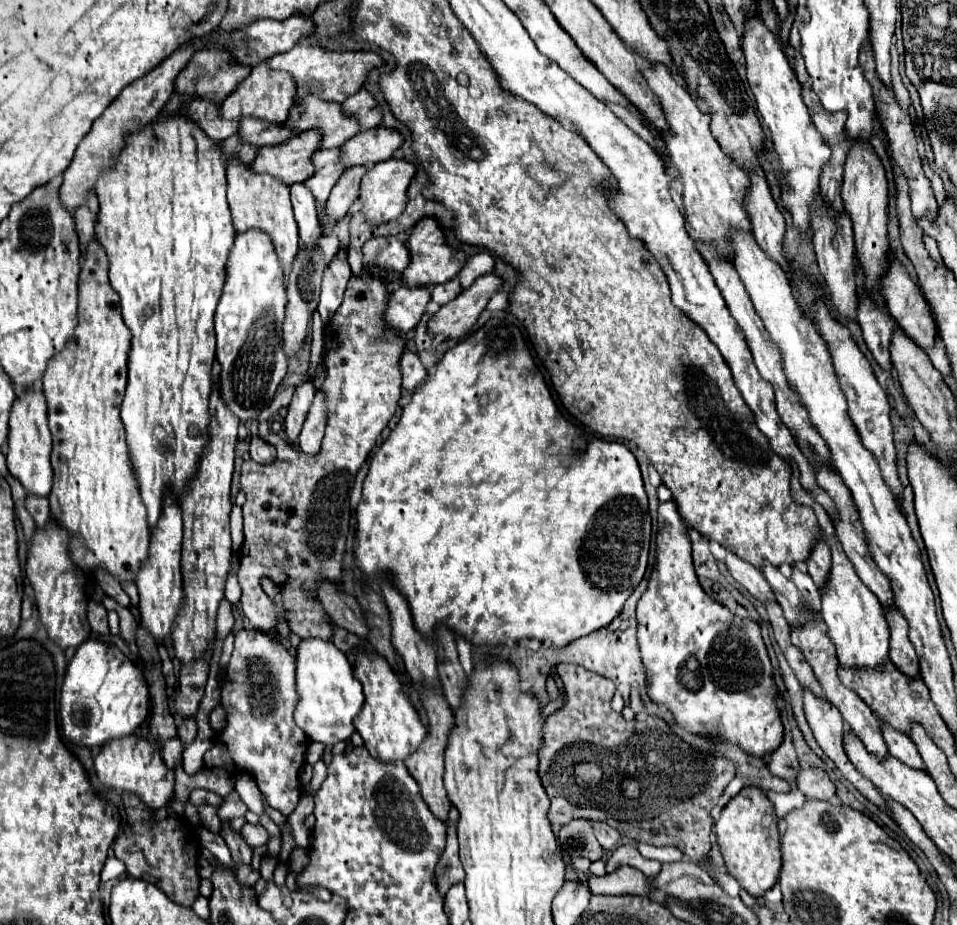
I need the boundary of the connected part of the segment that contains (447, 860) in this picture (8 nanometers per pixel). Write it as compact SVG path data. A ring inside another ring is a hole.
M452 822L448 826L448 844L444 854L438 860L436 866L436 882L438 882L438 892L444 896L448 888L456 882L464 880L464 868L458 858L458 840L456 840L456 824Z

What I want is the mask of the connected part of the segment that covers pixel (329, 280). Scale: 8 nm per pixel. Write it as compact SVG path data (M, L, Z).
M340 246L338 254L328 264L328 268L324 272L324 280L322 280L322 294L320 294L320 302L318 302L318 312L324 322L328 322L332 318L332 314L338 310L350 276L352 276L352 272L350 272L350 266L346 260L346 248Z

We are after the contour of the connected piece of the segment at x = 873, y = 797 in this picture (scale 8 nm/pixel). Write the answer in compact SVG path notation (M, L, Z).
M804 692L804 710L806 710L806 718L808 718L808 724L816 736L816 742L820 744L820 748L834 760L836 768L842 772L842 776L852 782L856 786L856 790L866 798L870 800L872 804L876 804L880 810L886 810L886 800L884 796L880 796L880 792L876 792L876 786L874 784L868 784L868 780L864 780L864 776L860 776L860 772L856 772L856 768L852 768L852 764L848 764L848 754L844 752L844 718L840 716L840 712L828 702L828 700L820 700L816 698L812 692Z

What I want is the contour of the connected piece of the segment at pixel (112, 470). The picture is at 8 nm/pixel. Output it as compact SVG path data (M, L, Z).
M98 240L88 244L80 282L78 282L78 324L72 340L58 352L44 370L44 396L48 402L48 422L54 440L52 468L54 486L48 496L50 516L70 532L70 556L72 560L88 570L106 568L118 580L136 580L142 560L148 558L150 528L146 520L146 508L132 476L132 464L128 460L128 444L124 436L124 424L120 420L120 400L128 380L128 348L132 334L120 316L120 298L108 282L108 256Z

